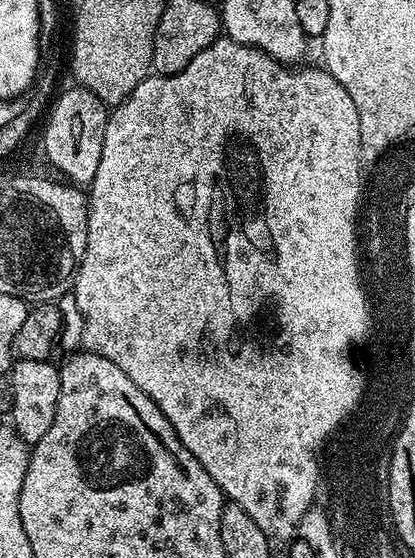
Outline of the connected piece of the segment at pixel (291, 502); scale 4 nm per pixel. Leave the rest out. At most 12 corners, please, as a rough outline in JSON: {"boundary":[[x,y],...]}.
{"boundary":[[221,36],[70,286],[272,540],[356,402],[358,108]]}

